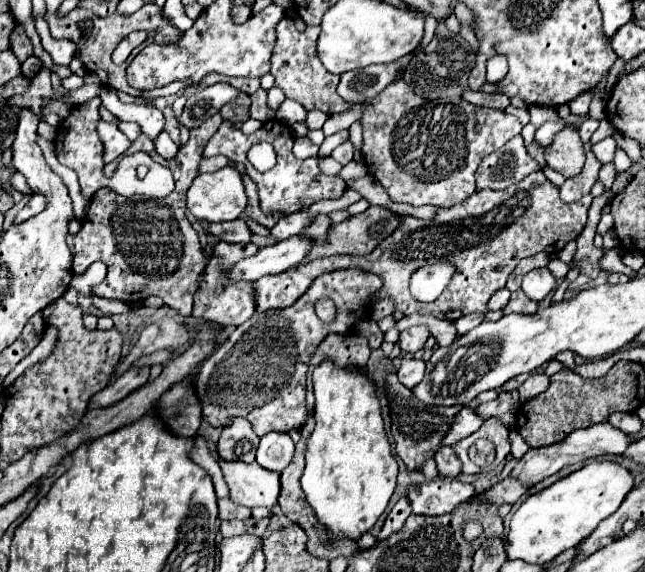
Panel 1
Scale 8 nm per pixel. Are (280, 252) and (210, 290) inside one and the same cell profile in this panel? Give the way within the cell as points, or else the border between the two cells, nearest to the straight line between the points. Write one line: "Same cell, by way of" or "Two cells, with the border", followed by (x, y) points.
Two cells, with the border (254, 282), (234, 282), (228, 280), (227, 276), (230, 268), (235, 263), (254, 255), (258, 249)

